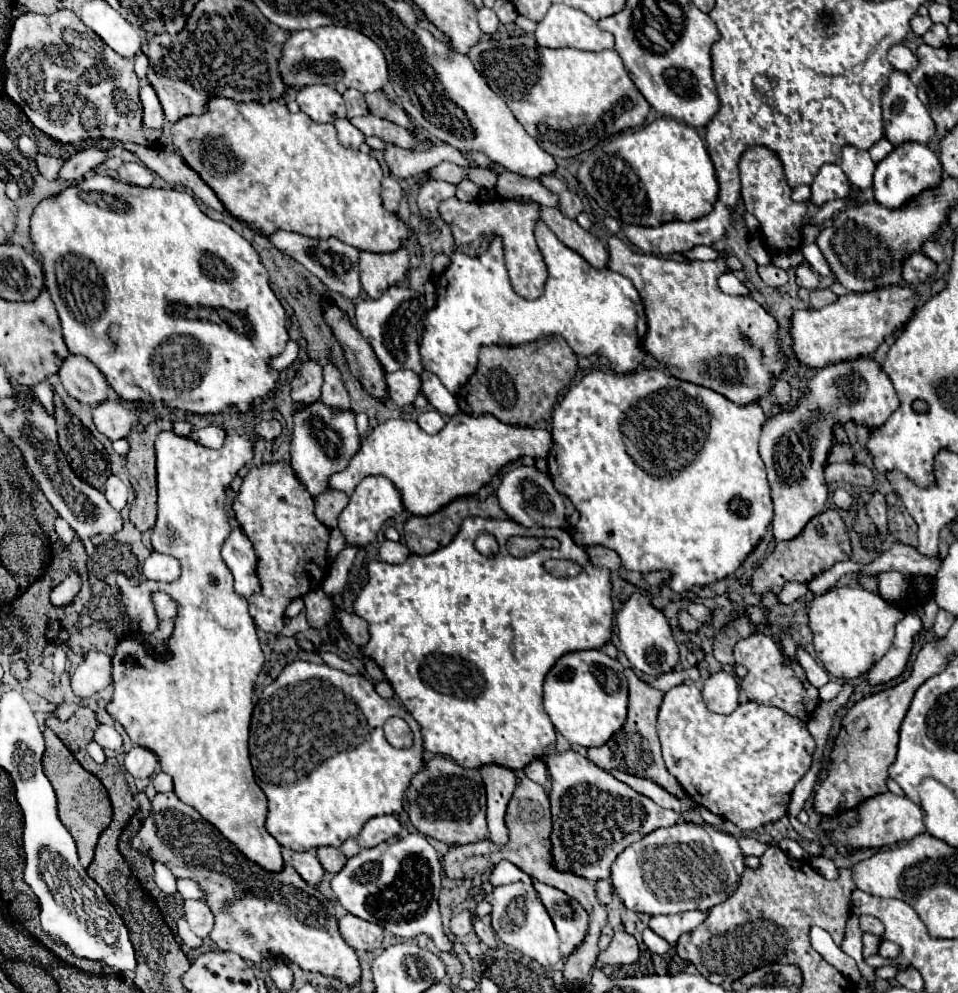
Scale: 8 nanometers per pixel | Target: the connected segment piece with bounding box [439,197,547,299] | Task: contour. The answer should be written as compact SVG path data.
M451 197L439 203L439 215L451 227L455 247L465 247L480 236L501 237L505 263L515 293L525 299L537 299L539 295L543 295L543 287L547 281L547 265L535 241L535 225L541 219L537 201L529 197L521 197L521 199L495 197L485 201L481 201L479 197L473 201L459 201L457 197Z

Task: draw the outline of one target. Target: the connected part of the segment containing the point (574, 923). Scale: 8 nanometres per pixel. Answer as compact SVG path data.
M535 881L535 891L539 893L543 905L547 907L547 913L551 915L551 921L559 933L561 939L561 953L571 955L575 947L585 939L589 915L585 909L571 899L567 893L549 887L545 883Z

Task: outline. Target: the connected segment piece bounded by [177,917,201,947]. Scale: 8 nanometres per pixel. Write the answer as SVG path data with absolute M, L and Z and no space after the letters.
M183 917L177 919L177 929L179 929L179 937L181 937L181 941L185 945L189 945L189 947L201 947L201 939L189 929L189 925L187 925L187 921Z

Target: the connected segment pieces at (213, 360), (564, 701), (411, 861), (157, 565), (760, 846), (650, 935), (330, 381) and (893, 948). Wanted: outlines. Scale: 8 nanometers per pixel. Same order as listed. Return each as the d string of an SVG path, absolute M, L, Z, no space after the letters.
M91 175L91 177L85 177L79 185L67 187L65 191L57 193L53 199L49 197L39 203L39 207L31 217L31 239L33 239L35 251L41 255L45 285L57 307L61 327L63 327L63 339L69 351L87 357L105 375L109 387L113 387L123 401L127 403L145 401L145 403L155 403L171 409L181 409L187 413L215 415L215 413L227 413L231 409L251 411L253 401L257 397L265 397L275 389L279 381L279 371L271 367L271 359L281 355L289 341L287 327L285 327L285 309L275 297L275 293L271 291L267 281L267 269L261 265L261 259L257 251L251 247L251 243L239 233L235 233L227 223L209 219L189 193L177 191L177 189L137 187L137 185L121 183L107 175Z
M579 651L563 655L545 679L545 711L551 717L555 729L571 743L579 747L601 747L619 731L627 719L627 679L625 669L619 661L607 657L603 651Z
M409 833L393 845L381 843L371 849L361 849L359 855L347 859L345 867L331 879L331 889L351 915L377 923L385 931L407 941L419 933L431 935L439 951L447 951L457 957L453 951L453 941L443 933L437 905L441 873L443 869L437 851L423 835Z
M153 551L143 563L143 573L153 581L175 581L181 575L181 567L175 557Z
M741 837L739 839L739 847L741 847L741 851L745 855L757 855L757 857L761 857L767 851L769 845L767 843L761 843L757 839L751 839L751 837Z
M649 927L643 931L643 943L645 943L653 953L659 953L659 955L663 955L663 953L669 951L669 943L667 943L663 937L659 937L655 931L651 931Z
M327 365L323 369L323 377L325 377L325 383L323 383L321 401L327 403L327 407L335 407L337 411L349 411L351 401L349 401L349 395L341 383L341 375L339 375L337 367Z
M886 939L881 940L879 946L879 955L885 957L885 959L897 959L900 954L900 948L895 943L887 941Z

